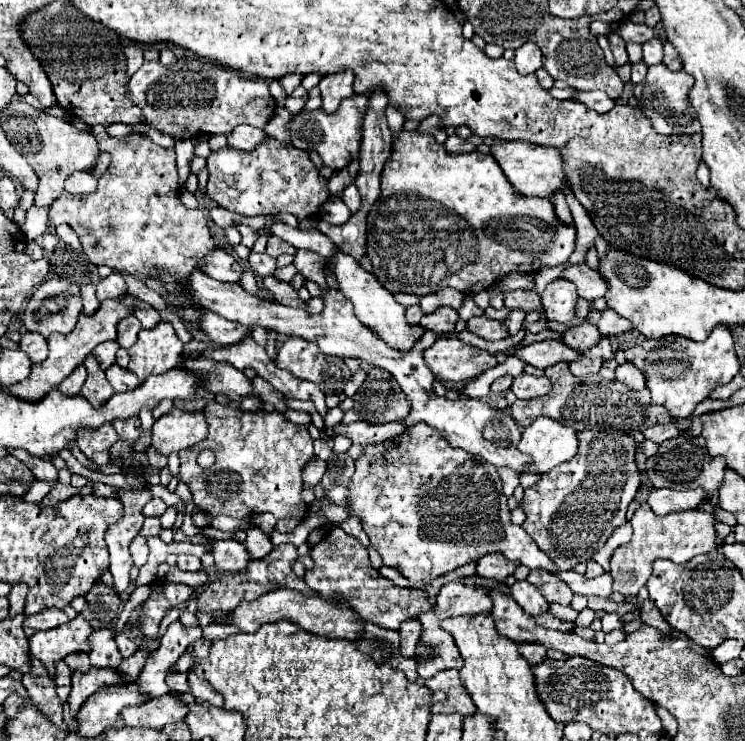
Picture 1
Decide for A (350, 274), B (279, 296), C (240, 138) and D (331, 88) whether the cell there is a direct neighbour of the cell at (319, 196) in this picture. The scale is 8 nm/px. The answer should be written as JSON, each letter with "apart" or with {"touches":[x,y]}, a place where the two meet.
{"A":"apart","B":"apart","C":{"touches":[246,150]},"D":"apart"}

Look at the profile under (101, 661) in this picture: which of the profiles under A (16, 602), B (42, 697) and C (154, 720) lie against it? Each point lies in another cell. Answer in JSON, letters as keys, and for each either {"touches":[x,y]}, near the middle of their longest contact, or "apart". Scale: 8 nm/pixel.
{"A":"apart","B":"apart","C":"apart"}

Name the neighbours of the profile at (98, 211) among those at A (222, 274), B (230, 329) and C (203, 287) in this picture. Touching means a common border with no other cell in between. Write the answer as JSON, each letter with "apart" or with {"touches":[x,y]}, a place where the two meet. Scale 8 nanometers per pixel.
{"A":{"touches":[204,259]},"B":{"touches":[200,318]},"C":{"touches":[189,291]}}

